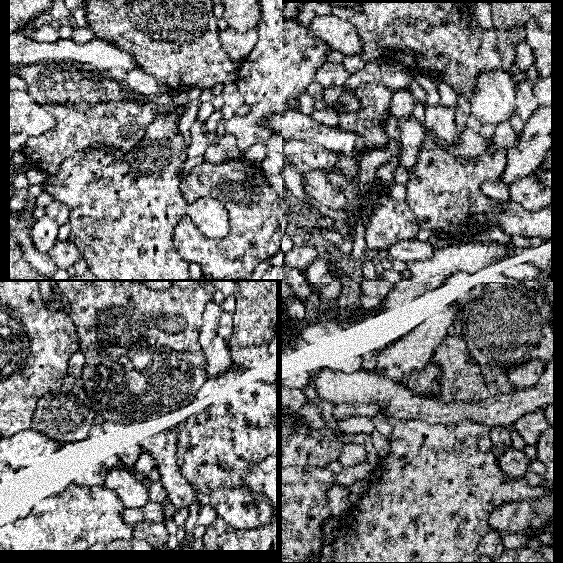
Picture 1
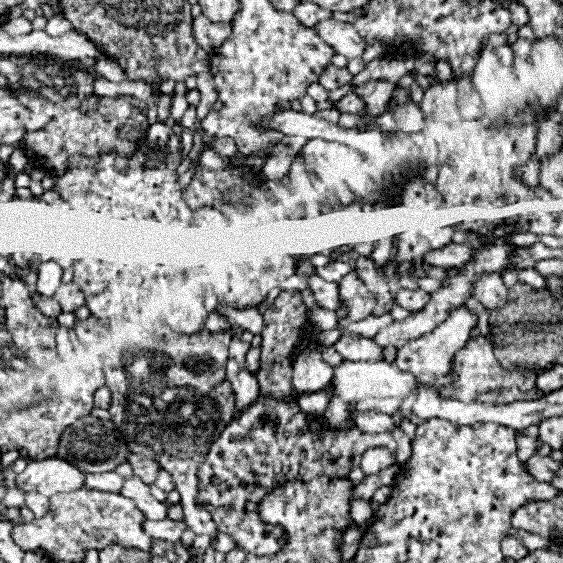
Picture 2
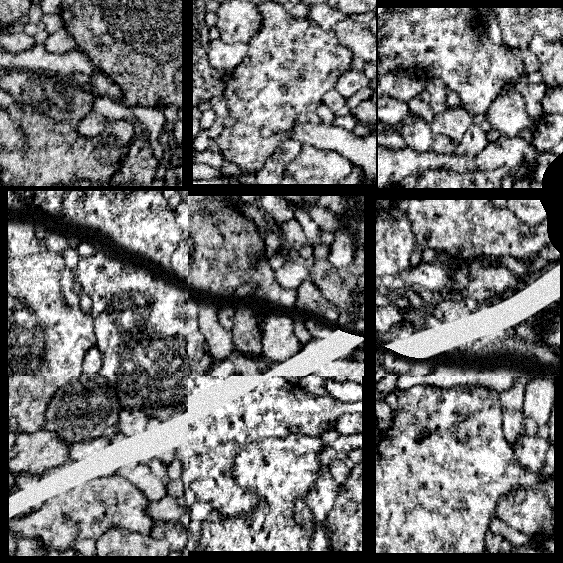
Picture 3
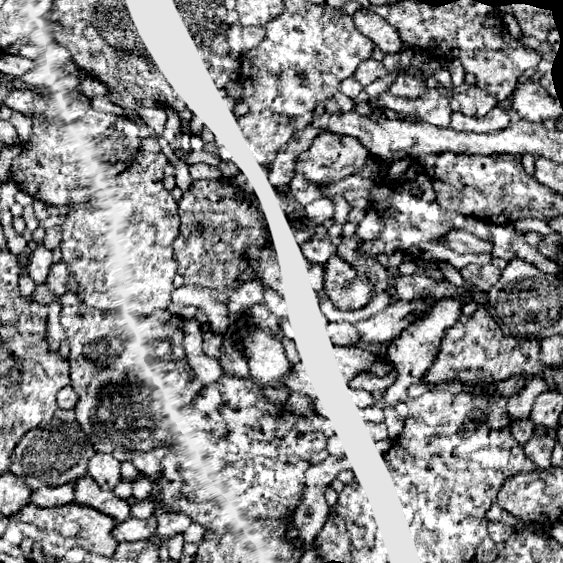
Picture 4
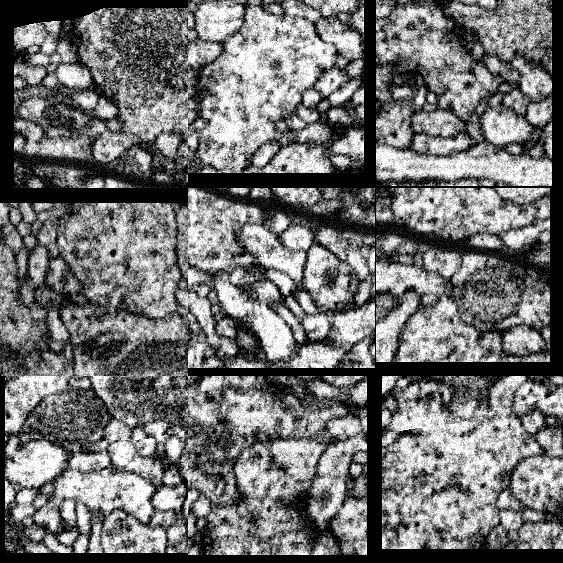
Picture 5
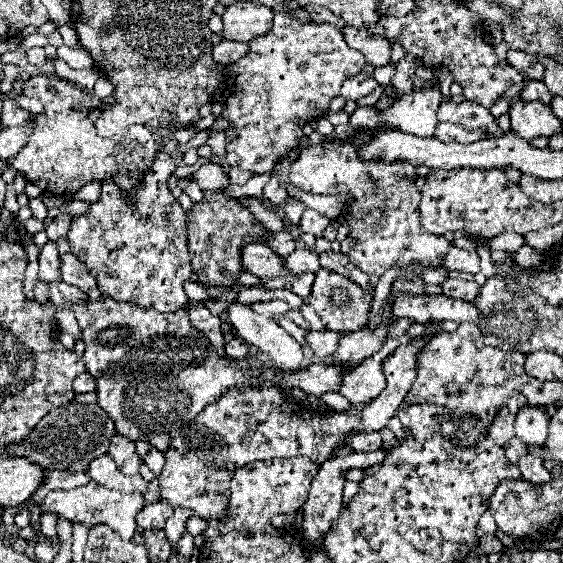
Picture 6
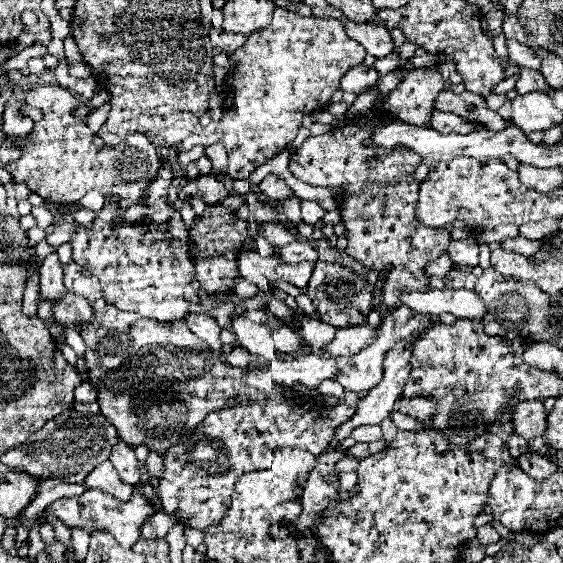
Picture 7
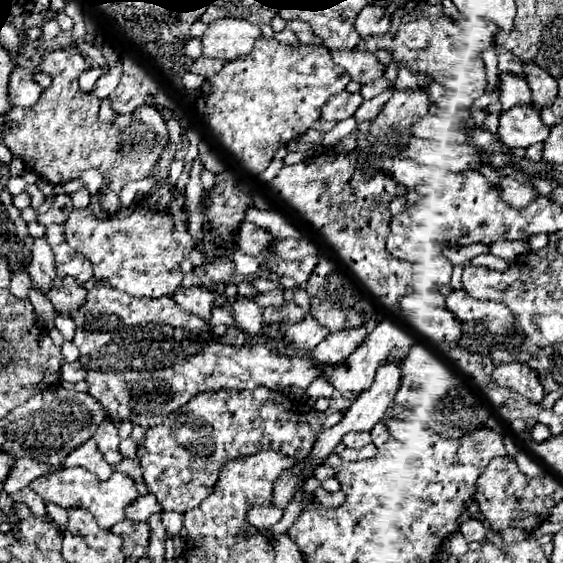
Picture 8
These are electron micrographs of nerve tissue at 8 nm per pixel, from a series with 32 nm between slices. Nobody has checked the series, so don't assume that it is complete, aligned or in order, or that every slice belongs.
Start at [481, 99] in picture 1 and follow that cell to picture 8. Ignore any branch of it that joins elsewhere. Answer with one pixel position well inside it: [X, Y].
[520, 127]

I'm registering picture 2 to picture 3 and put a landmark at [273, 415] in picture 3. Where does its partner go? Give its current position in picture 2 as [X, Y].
[296, 456]

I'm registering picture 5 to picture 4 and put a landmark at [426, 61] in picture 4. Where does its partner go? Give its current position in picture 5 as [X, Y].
[389, 80]

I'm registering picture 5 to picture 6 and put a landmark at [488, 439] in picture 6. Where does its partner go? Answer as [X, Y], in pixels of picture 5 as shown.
[508, 415]

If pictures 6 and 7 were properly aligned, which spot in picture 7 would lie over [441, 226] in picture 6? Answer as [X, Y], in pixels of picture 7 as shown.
[440, 217]

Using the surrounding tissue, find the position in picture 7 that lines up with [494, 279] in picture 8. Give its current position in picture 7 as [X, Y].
[521, 260]

